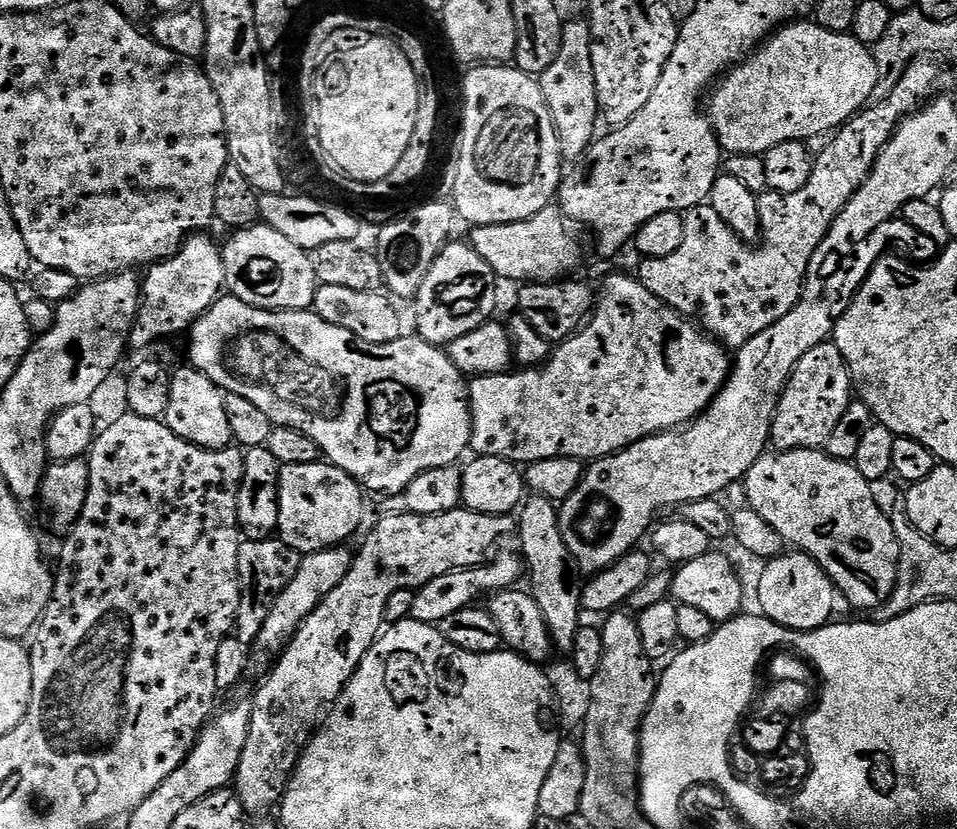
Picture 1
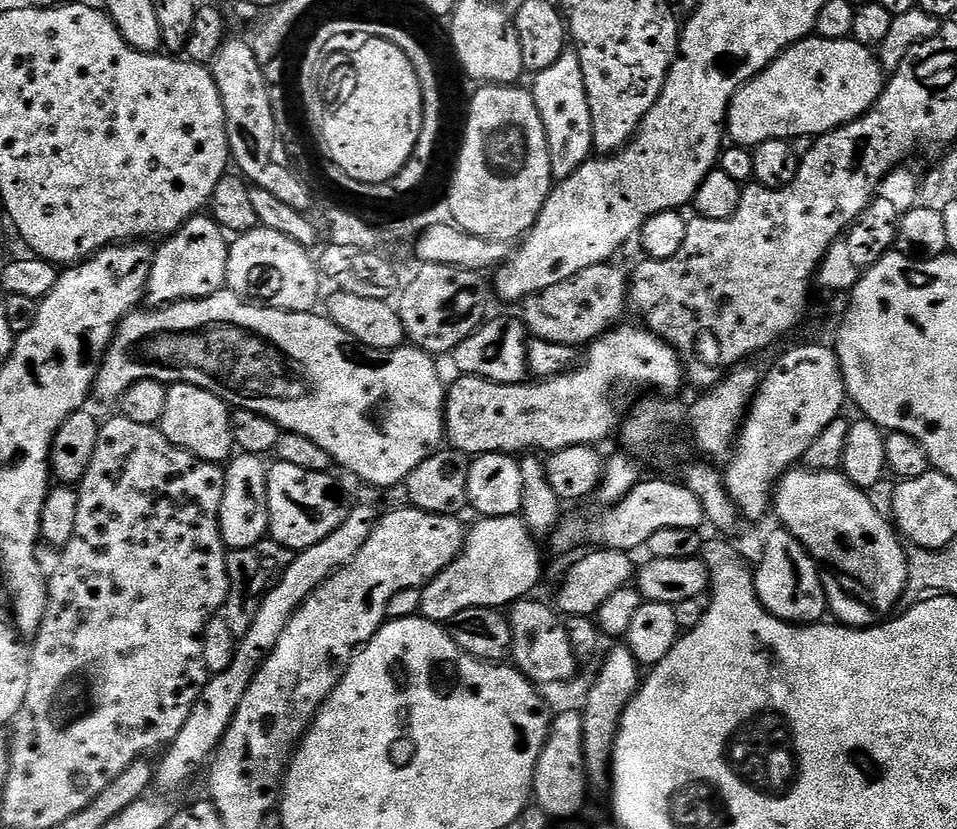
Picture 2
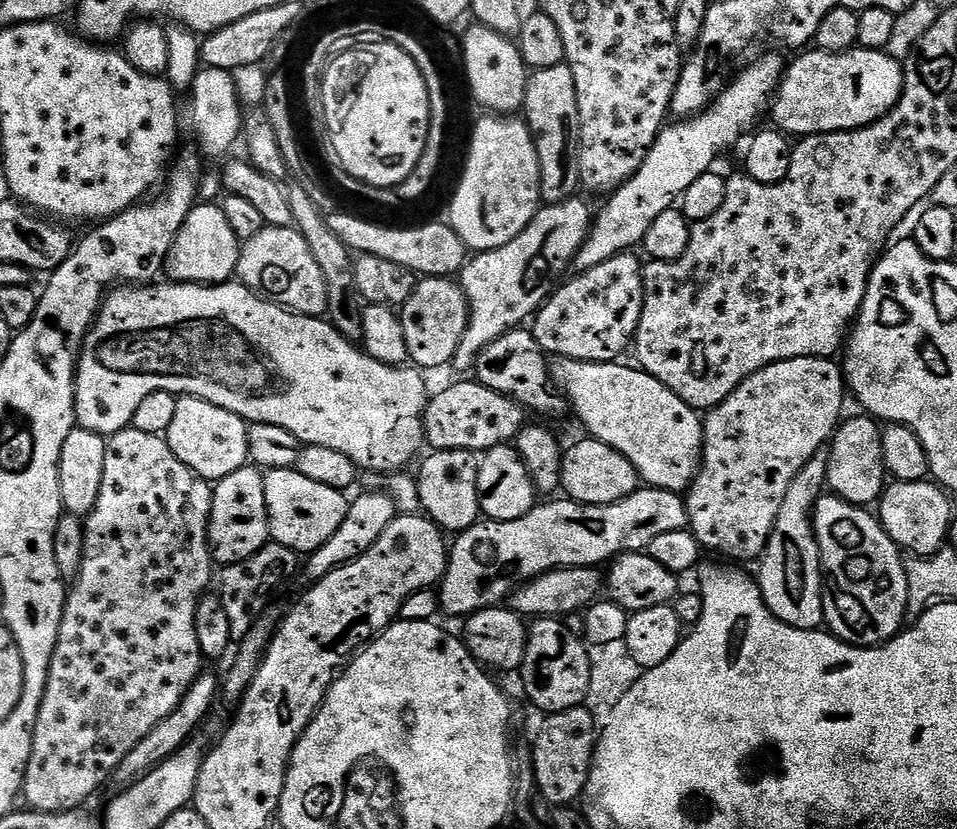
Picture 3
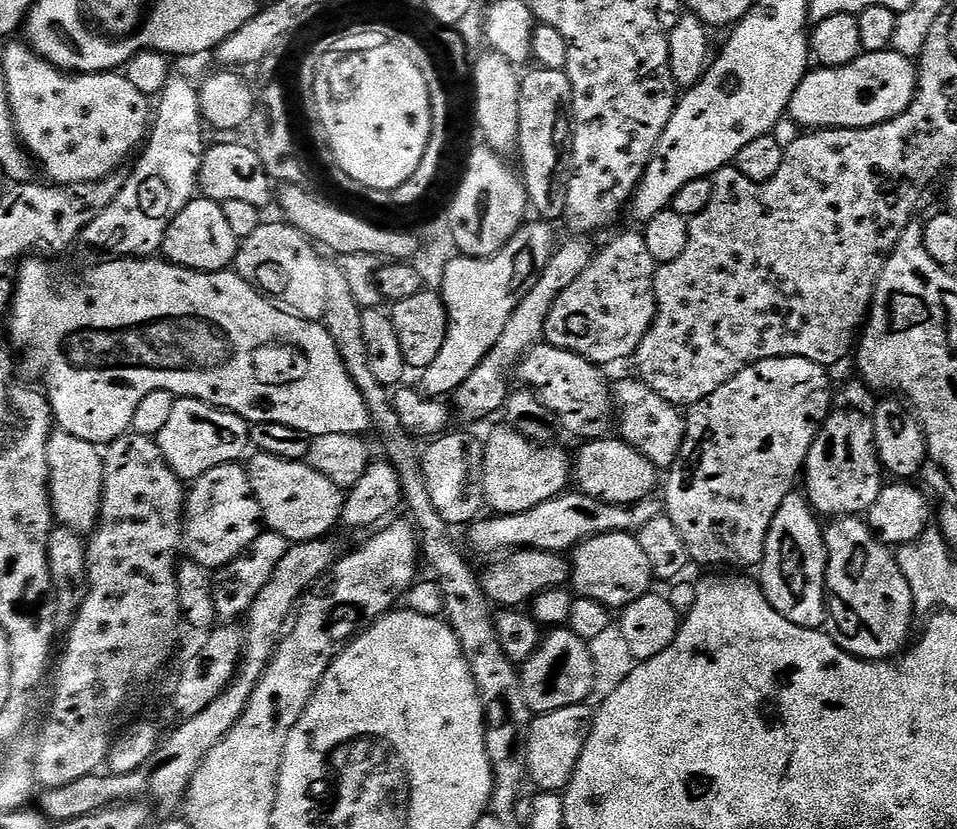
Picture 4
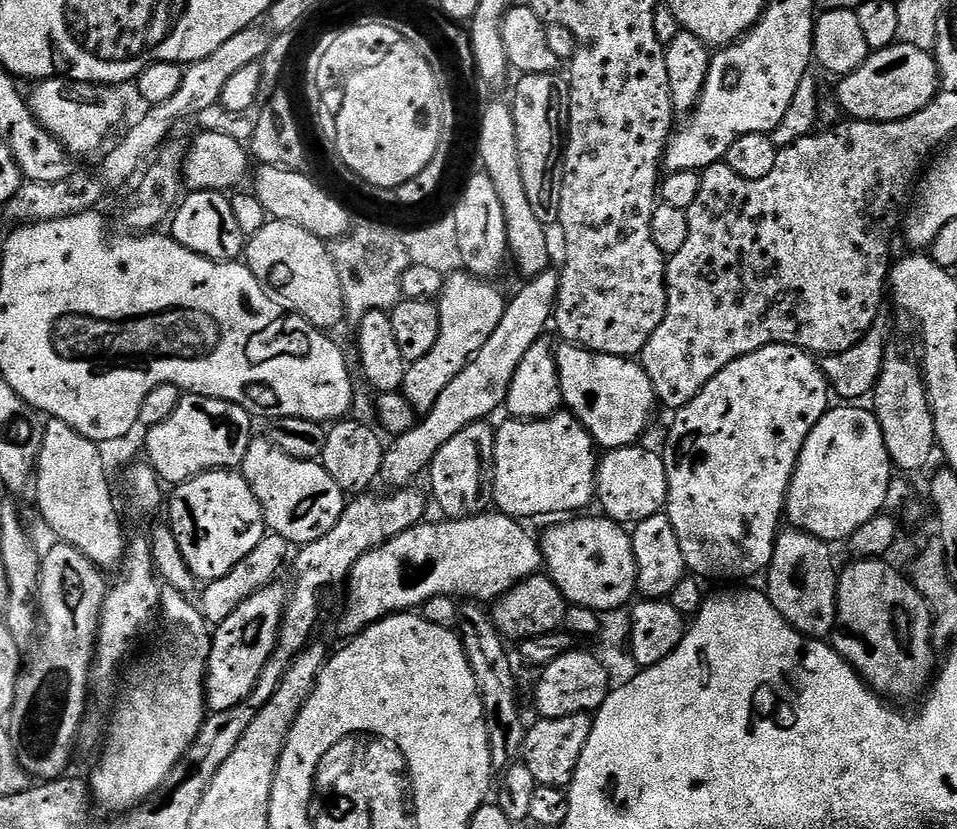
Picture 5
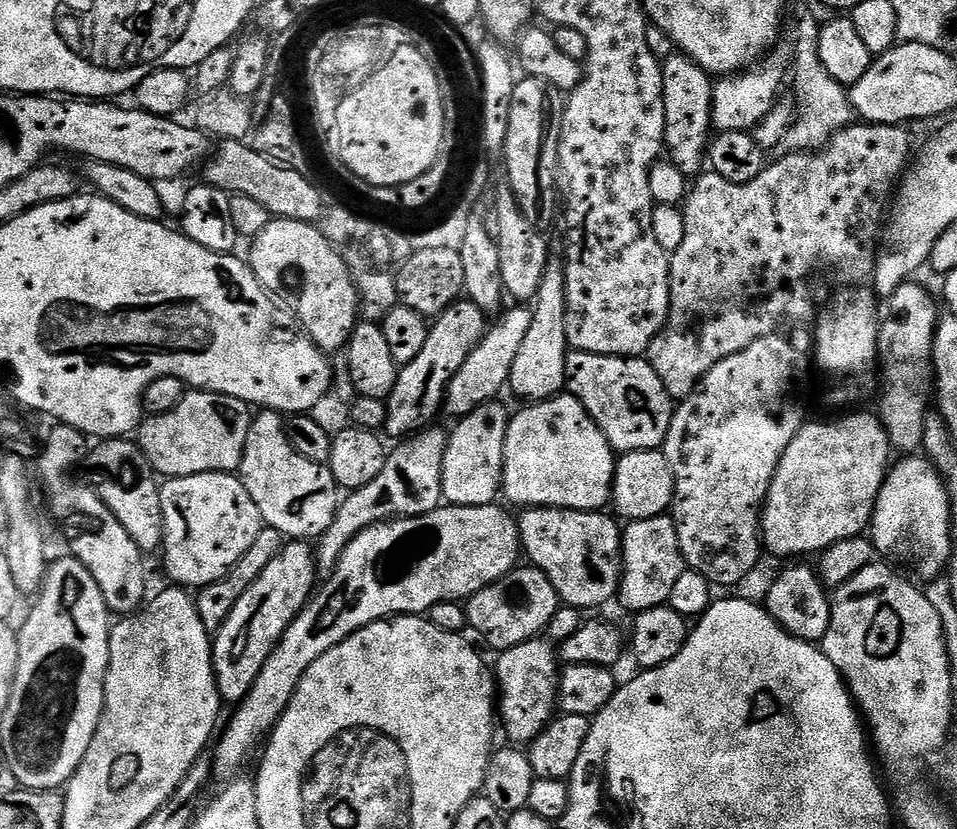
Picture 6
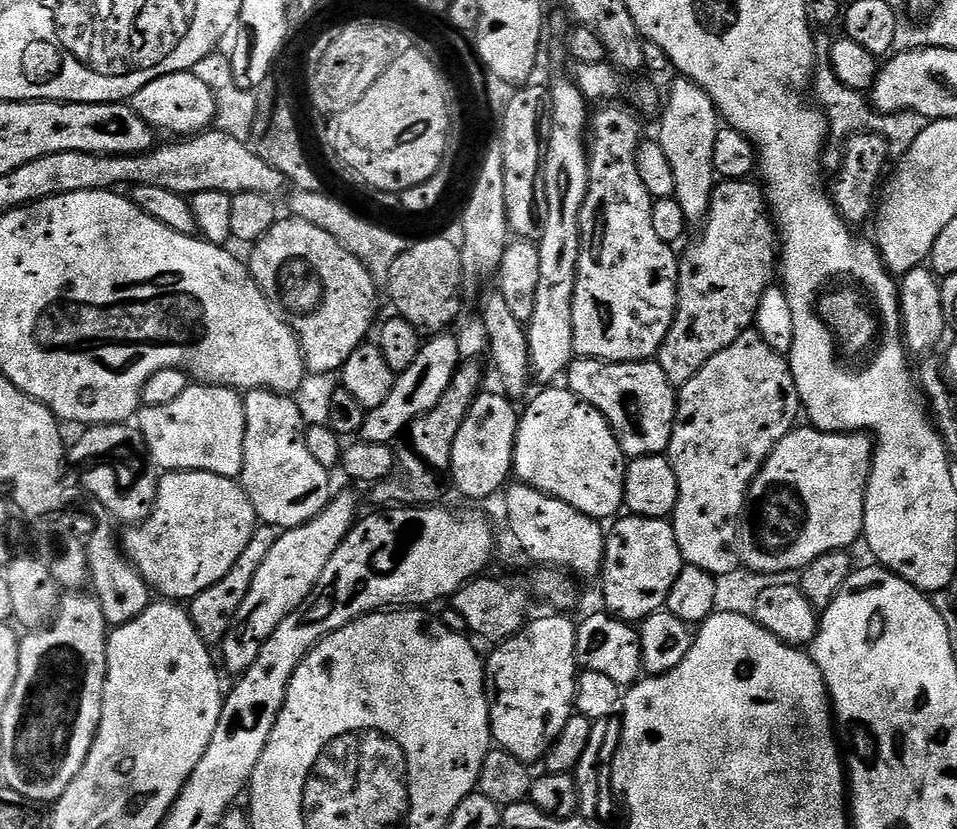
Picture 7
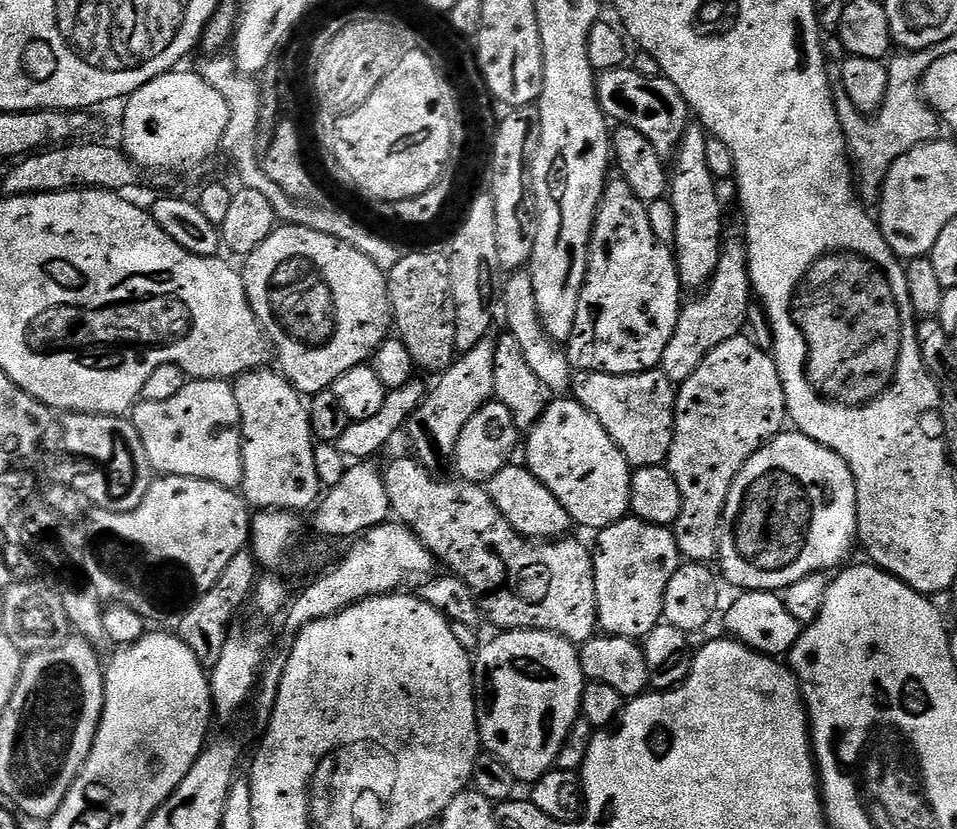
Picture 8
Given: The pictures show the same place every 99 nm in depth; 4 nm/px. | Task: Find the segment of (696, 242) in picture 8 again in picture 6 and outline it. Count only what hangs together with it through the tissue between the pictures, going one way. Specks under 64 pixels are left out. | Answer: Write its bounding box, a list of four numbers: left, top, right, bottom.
[662,54,713,178]

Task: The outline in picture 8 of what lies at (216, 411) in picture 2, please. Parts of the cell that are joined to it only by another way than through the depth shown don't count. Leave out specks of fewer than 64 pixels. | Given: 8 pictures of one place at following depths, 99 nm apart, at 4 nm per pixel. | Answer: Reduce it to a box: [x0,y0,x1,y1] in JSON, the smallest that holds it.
[130,379,242,489]

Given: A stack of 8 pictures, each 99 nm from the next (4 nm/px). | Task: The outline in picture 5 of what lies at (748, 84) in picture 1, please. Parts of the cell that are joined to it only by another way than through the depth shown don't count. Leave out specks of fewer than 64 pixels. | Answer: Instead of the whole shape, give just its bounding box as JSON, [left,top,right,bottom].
[835,43,940,124]

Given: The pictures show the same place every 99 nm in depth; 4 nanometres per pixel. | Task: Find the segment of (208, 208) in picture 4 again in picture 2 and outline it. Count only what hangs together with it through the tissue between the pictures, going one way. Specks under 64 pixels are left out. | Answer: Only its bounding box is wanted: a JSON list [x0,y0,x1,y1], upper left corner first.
[146,214,229,308]

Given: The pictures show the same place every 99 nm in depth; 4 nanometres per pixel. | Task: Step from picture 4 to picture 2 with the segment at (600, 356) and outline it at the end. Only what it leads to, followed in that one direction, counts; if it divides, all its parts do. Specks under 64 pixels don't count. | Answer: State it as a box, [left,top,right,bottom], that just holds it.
[522,264,630,346]

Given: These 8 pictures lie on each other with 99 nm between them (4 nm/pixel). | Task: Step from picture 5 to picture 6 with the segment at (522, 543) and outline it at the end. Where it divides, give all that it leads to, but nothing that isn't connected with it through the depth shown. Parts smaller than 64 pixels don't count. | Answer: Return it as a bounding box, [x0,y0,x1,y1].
[210,503,521,782]

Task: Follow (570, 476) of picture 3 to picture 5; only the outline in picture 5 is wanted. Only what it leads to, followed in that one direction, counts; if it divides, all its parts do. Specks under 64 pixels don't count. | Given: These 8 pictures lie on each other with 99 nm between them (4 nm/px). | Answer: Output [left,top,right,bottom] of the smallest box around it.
[595,446,668,526]

